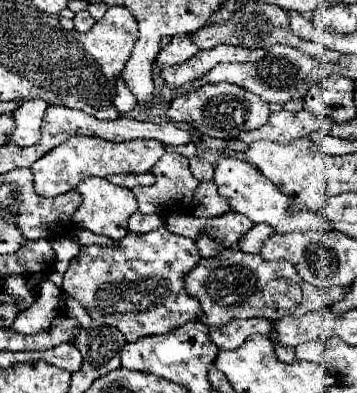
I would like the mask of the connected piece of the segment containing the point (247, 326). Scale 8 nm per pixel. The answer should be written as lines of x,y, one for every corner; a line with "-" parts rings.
250,318
250,320
232,320
222,328
212,328
210,336
220,350
236,350
242,342
252,334
270,336
272,322
266,318

